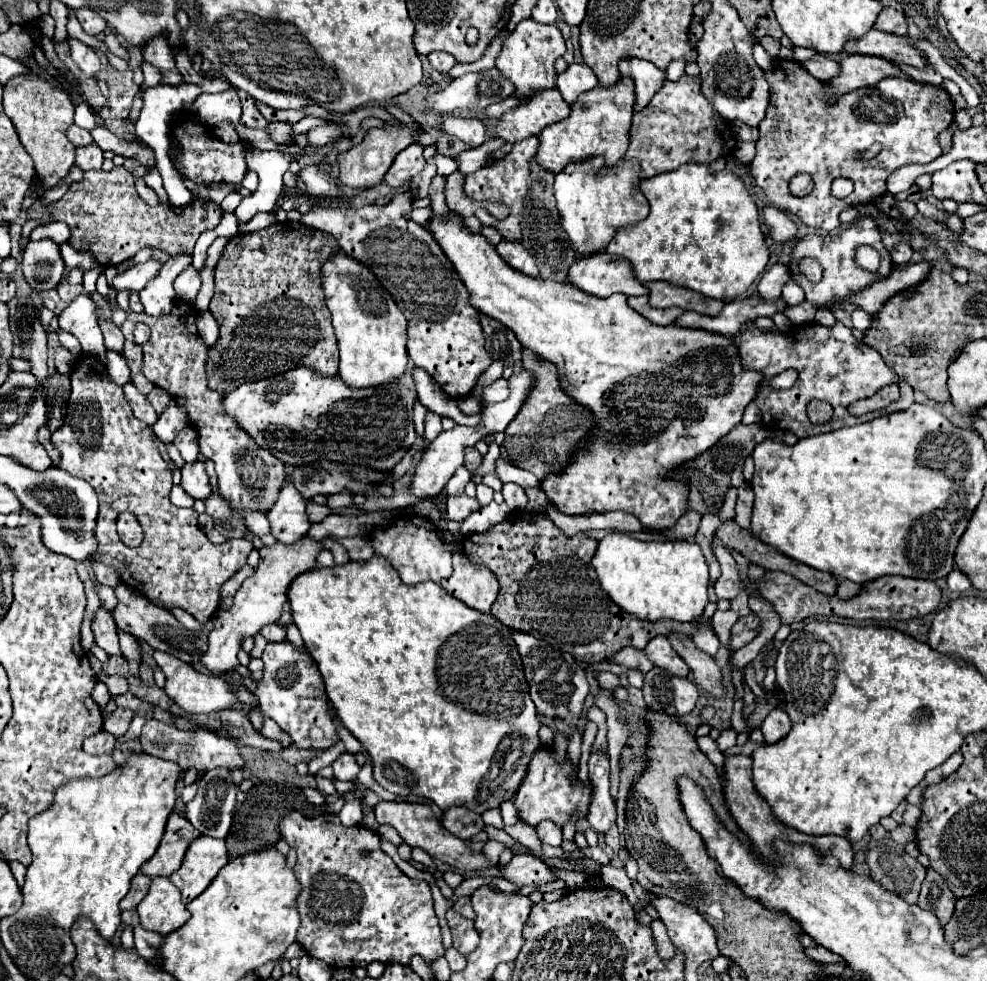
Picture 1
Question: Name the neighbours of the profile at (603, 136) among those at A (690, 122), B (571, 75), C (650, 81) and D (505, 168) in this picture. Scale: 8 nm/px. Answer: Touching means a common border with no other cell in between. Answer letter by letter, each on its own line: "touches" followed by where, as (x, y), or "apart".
A: touches (630, 134)
B: touches (583, 92)
C: touches (634, 89)
D: touches (538, 146)

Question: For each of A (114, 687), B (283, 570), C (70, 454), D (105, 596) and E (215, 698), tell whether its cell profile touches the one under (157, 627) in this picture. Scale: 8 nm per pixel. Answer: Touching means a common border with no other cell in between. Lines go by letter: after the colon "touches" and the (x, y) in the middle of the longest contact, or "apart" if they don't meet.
A: apart
B: touches (207, 645)
C: touches (143, 595)
D: touches (117, 600)
E: touches (173, 656)

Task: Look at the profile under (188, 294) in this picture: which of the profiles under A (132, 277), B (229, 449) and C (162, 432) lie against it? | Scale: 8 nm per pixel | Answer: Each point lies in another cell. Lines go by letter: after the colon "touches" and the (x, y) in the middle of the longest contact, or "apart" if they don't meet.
A: apart
B: touches (185, 301)
C: apart

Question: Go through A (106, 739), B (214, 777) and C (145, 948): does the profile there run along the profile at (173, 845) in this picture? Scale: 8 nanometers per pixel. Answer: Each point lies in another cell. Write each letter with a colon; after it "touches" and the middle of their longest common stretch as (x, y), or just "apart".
A: apart
B: touches (191, 824)
C: apart

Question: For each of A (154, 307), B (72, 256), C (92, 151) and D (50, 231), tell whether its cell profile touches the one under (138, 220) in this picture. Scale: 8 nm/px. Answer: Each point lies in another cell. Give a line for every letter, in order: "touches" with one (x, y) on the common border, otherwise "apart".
A: touches (182, 254)
B: touches (84, 250)
C: touches (92, 169)
D: touches (67, 226)

